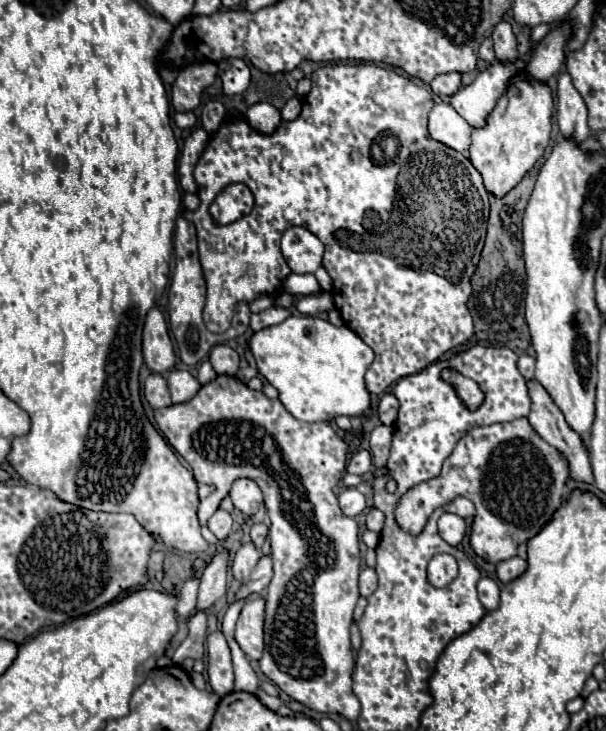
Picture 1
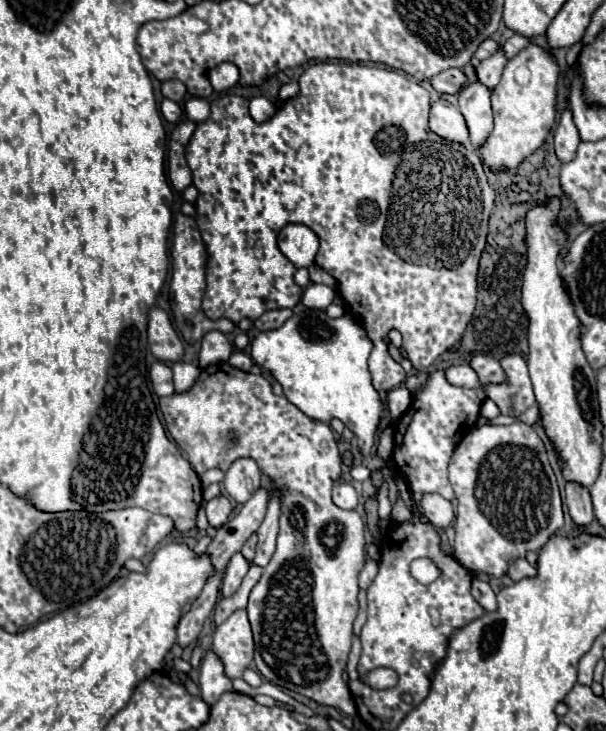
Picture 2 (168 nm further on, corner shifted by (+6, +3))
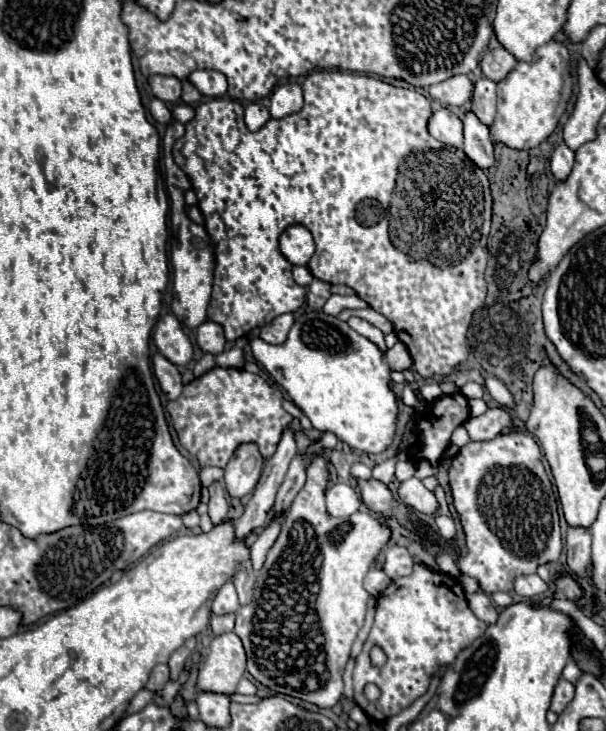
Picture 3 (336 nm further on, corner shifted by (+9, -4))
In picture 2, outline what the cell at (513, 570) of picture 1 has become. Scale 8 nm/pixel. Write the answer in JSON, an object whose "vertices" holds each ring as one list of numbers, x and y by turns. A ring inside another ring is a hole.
{"vertices":[[525,558,515,560,515,562,511,564,511,568,509,568,509,578,511,578,513,582,519,582,519,580,523,580,523,578,533,578,533,576,537,576,537,568,531,566]]}

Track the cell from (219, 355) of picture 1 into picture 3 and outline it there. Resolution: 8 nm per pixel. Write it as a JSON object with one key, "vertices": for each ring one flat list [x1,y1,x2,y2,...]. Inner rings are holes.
{"vertices":[[206,321,204,325,200,325,196,329,196,341,204,353,212,353,212,355,220,355,226,345,226,337,224,337,222,327,212,321]]}

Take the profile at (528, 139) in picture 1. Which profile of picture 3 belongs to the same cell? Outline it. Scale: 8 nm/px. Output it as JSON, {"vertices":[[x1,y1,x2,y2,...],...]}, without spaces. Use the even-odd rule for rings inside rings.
{"vertices":[[550,41,536,49,532,61,518,61,516,67,498,83,498,109,490,127,492,143,504,143,518,151,538,147,556,129,564,113,562,85,570,73,570,53,566,45]]}

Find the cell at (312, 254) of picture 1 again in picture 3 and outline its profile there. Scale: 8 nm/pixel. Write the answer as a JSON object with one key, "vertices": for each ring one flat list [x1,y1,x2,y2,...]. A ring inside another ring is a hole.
{"vertices":[[290,225,280,235,280,251,292,265,306,265,314,255,314,241,306,227]]}

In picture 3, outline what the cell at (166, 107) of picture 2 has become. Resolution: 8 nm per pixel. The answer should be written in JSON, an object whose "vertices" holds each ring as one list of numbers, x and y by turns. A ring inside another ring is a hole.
{"vertices":[[154,99,154,101,150,103,150,113,152,113,152,117,154,117,158,123,170,123,170,121,172,121,170,109,168,109,166,103,160,101,160,99]]}

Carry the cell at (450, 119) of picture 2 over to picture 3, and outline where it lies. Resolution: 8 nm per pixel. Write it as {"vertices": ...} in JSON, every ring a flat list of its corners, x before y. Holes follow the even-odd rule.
{"vertices":[[438,109,428,121,428,131,434,139,444,145,462,149,464,135,462,135,462,121,448,109]]}

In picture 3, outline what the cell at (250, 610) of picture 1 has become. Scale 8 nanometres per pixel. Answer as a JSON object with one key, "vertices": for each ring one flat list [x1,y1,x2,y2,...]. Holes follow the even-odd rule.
{"vertices":[[234,631,216,635,210,643,210,651,204,659,204,665,202,665,200,673,198,673,198,689,232,695,232,693,236,693,236,685,242,679,244,671,246,671,246,651,244,651,242,641,238,639,238,635]]}

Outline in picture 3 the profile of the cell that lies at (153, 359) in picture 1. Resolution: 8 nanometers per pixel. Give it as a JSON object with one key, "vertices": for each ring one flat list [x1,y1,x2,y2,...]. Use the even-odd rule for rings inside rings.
{"vertices":[[164,315,154,327,154,345,174,365,184,367,192,359,192,343,174,315]]}

